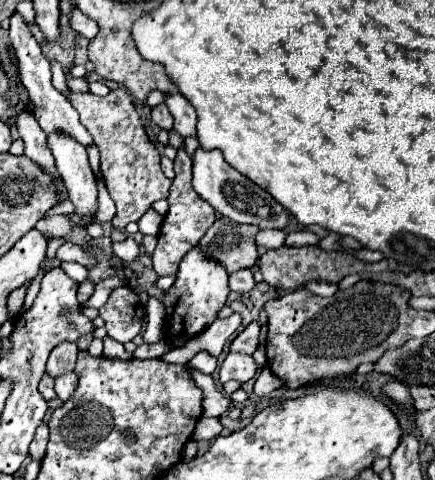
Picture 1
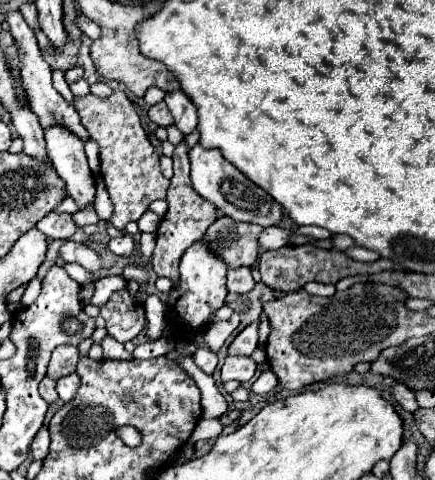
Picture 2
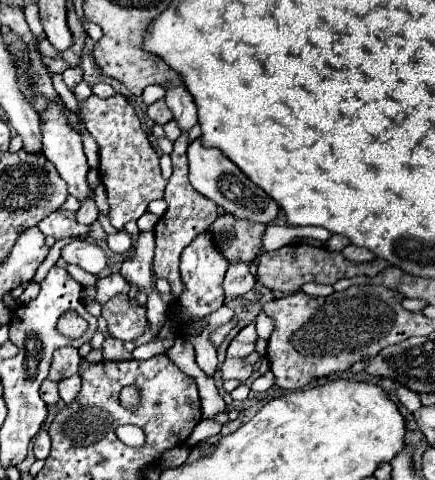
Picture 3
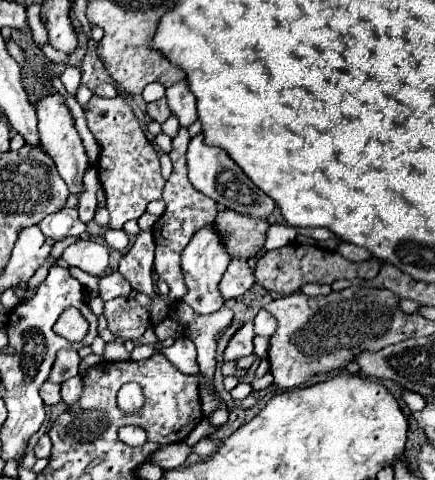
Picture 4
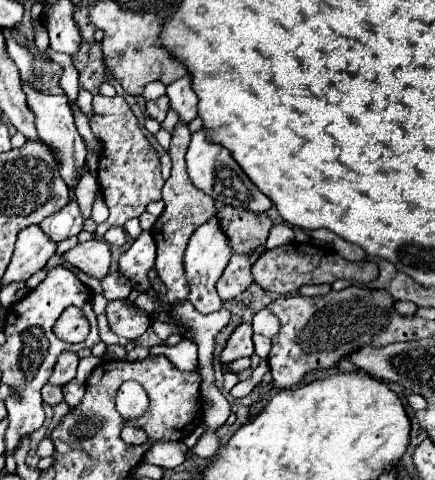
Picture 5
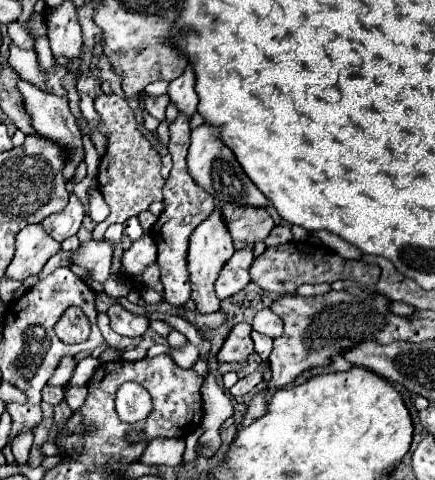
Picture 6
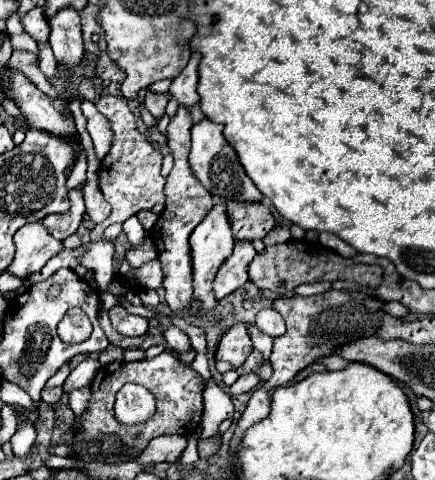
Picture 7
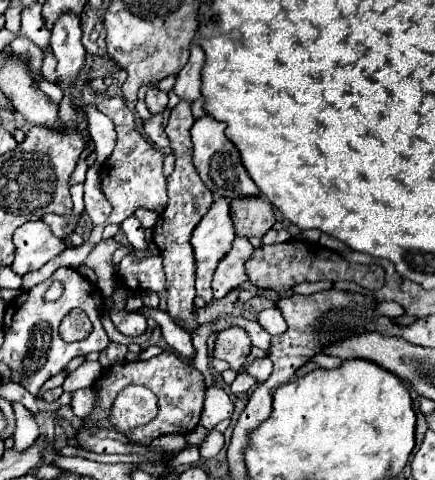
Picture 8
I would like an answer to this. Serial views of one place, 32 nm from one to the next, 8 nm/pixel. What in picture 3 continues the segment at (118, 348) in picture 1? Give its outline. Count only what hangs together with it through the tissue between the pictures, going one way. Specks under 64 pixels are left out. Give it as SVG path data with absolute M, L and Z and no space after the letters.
M116 338L104 340L104 350L102 352L104 352L104 360L128 360L128 358L132 358L132 354Z

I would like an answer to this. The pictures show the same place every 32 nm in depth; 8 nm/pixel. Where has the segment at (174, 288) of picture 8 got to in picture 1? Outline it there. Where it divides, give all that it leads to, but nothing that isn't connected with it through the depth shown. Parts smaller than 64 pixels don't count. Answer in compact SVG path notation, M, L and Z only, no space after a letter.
M178 148L176 158L174 158L174 172L176 172L176 176L172 180L170 194L166 198L170 208L164 216L162 226L160 226L158 244L156 244L156 250L152 254L154 270L158 276L176 276L182 256L200 242L200 236L204 236L204 232L216 220L216 210L208 202L204 202L192 188L192 160L190 160L186 148Z

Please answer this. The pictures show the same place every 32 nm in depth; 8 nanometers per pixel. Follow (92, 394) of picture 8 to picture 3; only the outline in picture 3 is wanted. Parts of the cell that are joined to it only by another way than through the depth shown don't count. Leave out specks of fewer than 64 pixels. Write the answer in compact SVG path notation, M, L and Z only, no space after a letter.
M74 374L70 378L64 378L60 384L58 384L58 392L60 392L60 398L70 404L78 392L80 392L80 374Z

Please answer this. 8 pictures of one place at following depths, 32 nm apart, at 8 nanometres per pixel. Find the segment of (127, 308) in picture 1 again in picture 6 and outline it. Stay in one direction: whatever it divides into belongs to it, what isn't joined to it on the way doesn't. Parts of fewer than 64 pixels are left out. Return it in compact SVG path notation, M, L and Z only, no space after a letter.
M114 304L108 308L108 316L110 316L110 326L114 332L118 332L120 336L142 336L148 328L148 318L144 316L136 316L130 314L124 306Z

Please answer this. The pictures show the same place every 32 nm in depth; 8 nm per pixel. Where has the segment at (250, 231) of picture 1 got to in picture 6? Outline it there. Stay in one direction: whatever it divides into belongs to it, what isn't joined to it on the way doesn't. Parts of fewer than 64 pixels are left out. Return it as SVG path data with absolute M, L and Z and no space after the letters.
M224 204L222 214L232 234L234 248L244 248L238 244L254 244L258 240L264 240L274 228L274 220L266 208L244 208L238 204Z

